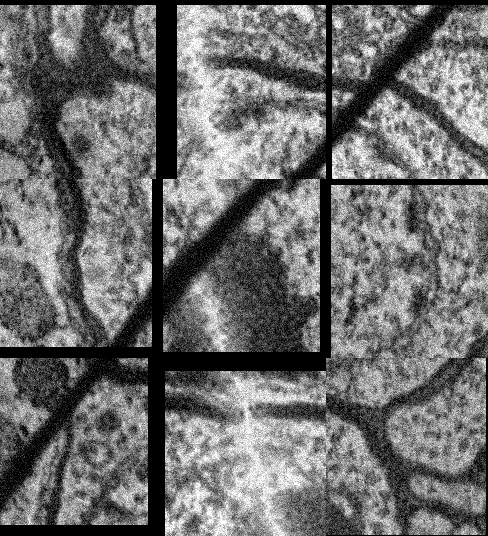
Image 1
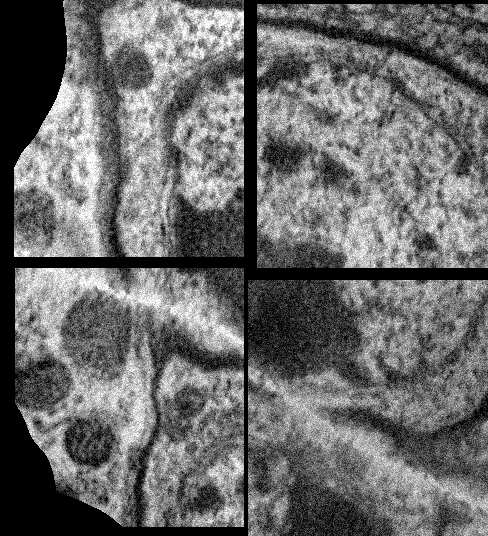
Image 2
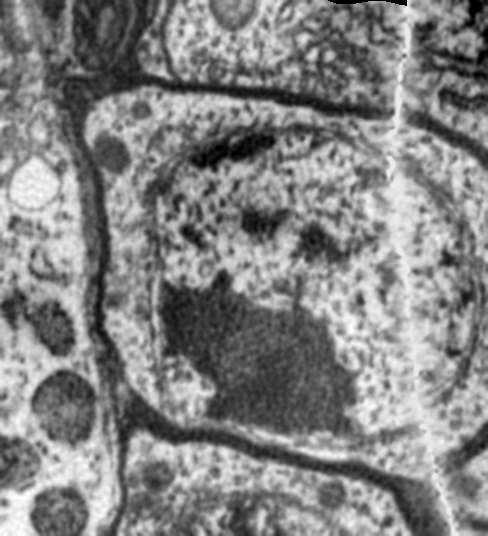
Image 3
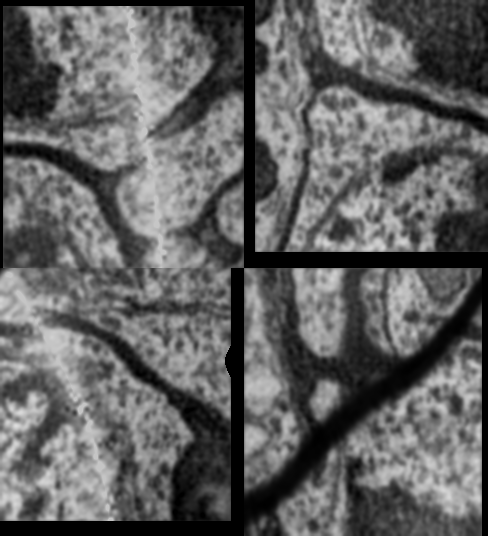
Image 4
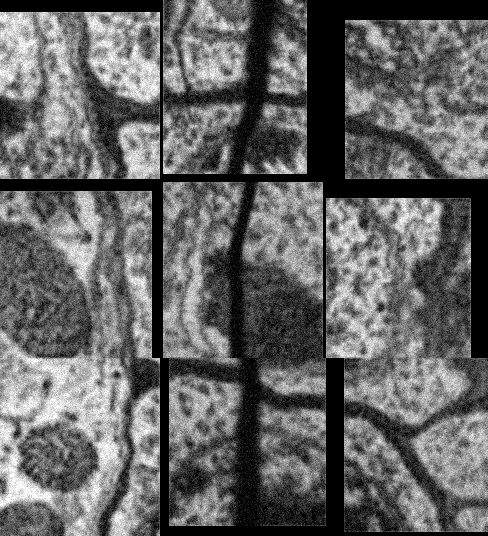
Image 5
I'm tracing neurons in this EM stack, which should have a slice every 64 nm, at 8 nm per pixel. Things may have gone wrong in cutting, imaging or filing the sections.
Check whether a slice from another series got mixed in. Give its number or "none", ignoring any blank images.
none

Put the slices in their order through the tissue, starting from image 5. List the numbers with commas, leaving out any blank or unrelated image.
5, 4, 1, 3, 2

